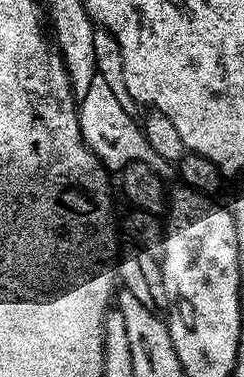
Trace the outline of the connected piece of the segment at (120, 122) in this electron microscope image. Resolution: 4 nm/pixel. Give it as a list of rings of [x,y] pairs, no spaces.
[[[105,75],[93,77],[91,87],[78,100],[78,123],[85,146],[109,173],[119,173],[131,163],[140,162],[147,164],[163,182],[177,177],[177,165],[153,151],[143,127],[130,116],[111,84],[105,79]]]

